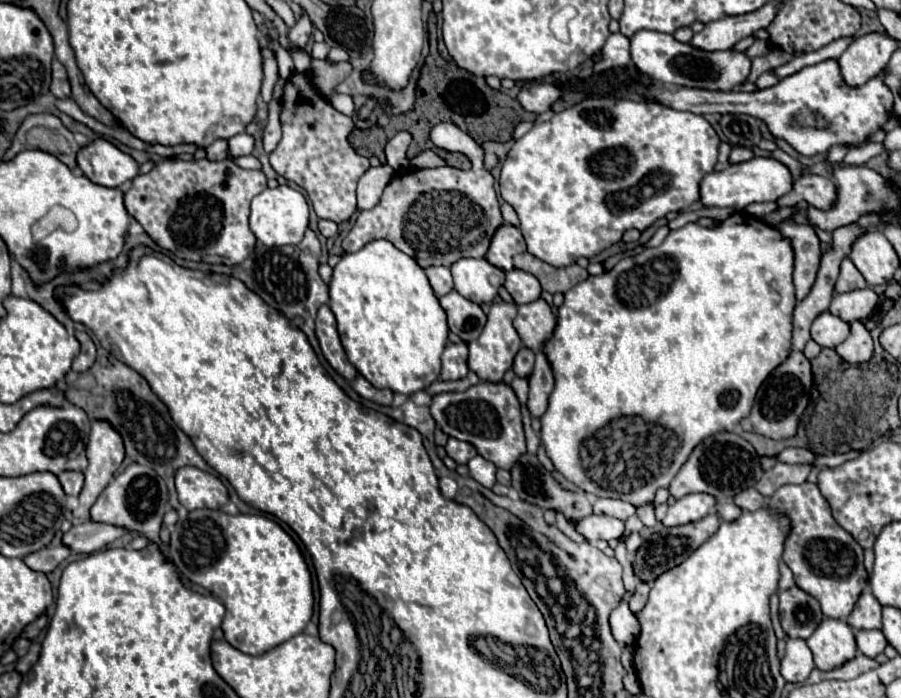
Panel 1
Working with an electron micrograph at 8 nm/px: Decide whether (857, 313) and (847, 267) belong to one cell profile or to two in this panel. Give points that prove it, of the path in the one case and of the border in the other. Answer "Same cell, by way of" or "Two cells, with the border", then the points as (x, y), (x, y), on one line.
Two cells, with the border (835, 294), (847, 293), (848, 291), (855, 291), (856, 289), (865, 289), (869, 286)

